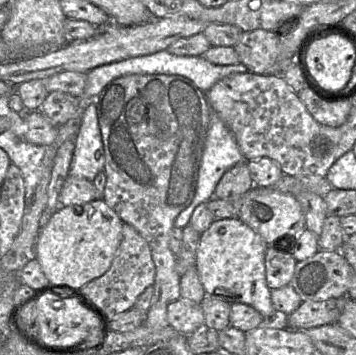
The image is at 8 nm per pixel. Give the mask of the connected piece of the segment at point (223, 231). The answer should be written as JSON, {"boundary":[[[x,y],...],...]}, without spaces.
{"boundary":[[[239,218],[215,219],[200,237],[196,254],[196,269],[207,296],[223,299],[230,304],[247,304],[257,310],[266,321],[277,318],[271,301],[271,290],[266,283],[265,253],[269,245]]]}

